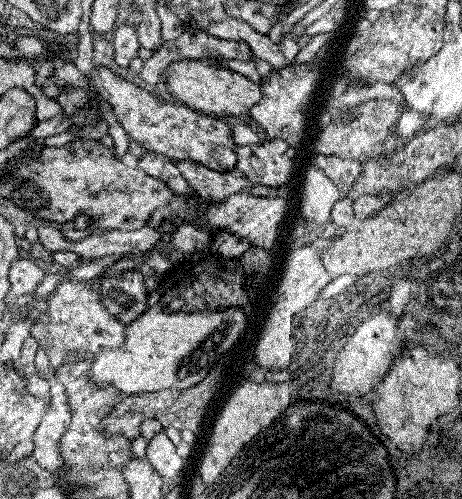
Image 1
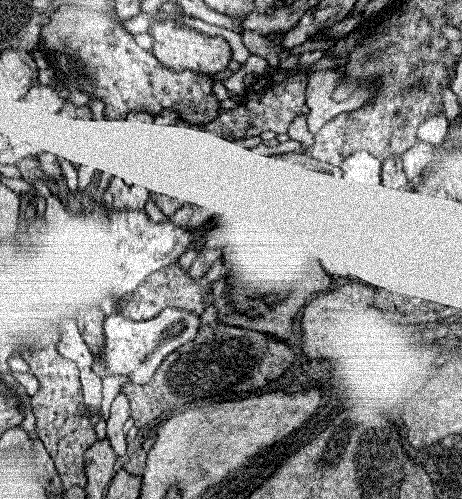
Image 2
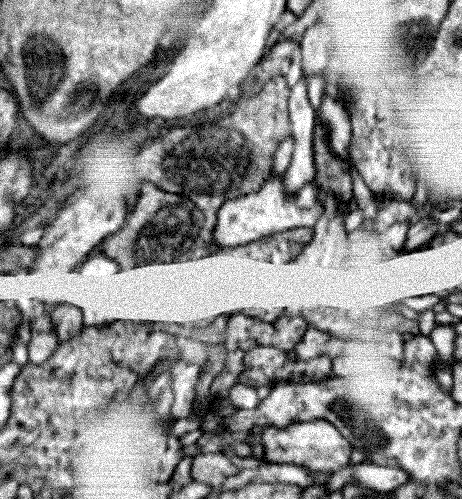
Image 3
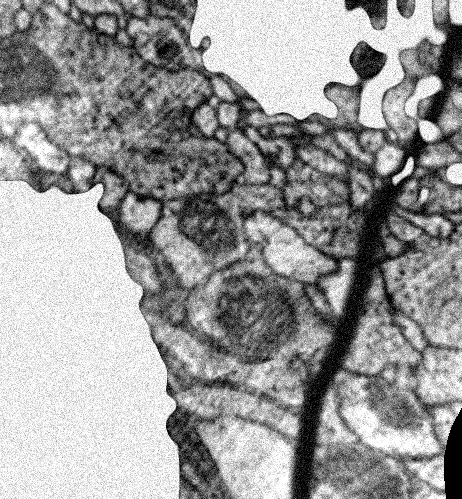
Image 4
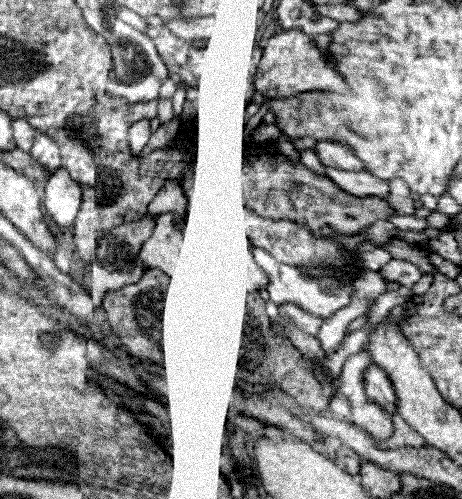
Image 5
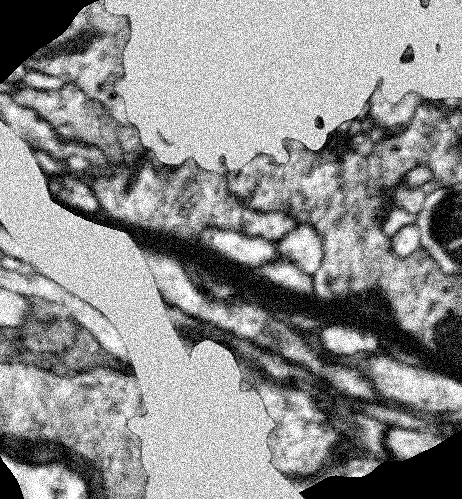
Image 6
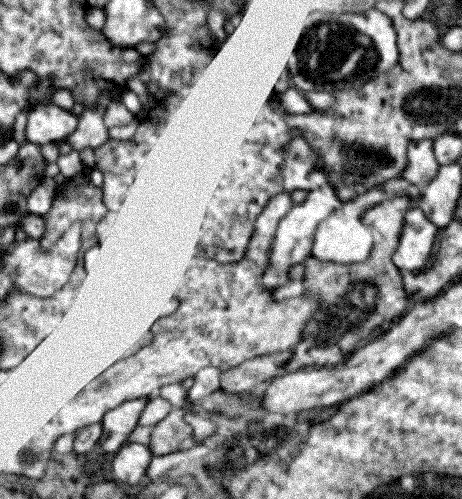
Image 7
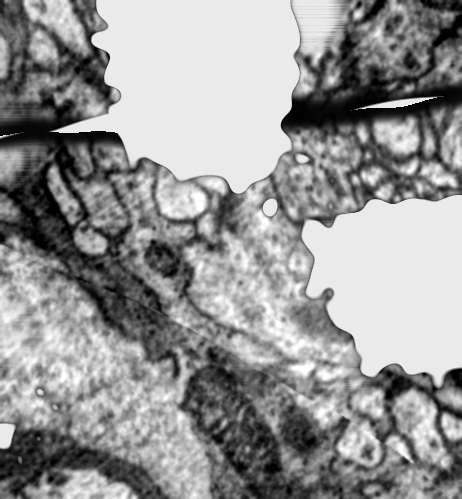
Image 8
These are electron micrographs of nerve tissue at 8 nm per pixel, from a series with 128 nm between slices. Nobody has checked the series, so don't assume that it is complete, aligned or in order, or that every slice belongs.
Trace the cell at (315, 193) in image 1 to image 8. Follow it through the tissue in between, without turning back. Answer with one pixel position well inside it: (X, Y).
(89, 243)

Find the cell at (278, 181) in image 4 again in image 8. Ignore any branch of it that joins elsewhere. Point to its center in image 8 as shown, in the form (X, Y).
(178, 199)

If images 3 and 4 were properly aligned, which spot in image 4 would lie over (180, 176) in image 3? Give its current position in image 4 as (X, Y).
(239, 302)

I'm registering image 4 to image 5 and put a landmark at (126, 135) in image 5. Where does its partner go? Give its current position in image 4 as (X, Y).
(190, 115)

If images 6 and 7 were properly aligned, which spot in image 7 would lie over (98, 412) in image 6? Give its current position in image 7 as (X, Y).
(352, 461)

